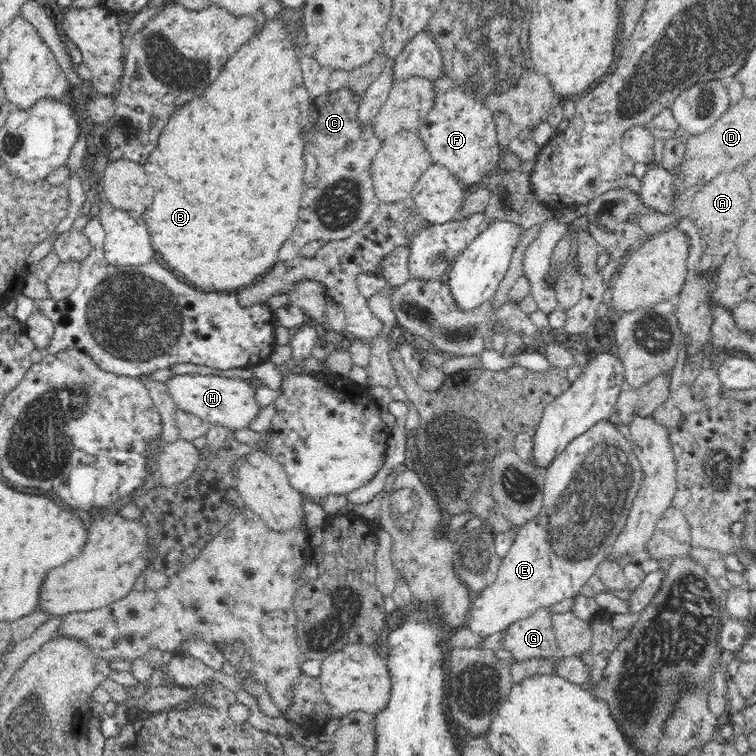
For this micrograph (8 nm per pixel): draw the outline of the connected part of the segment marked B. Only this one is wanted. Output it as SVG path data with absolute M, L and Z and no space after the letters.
M280 15L273 20L268 20L266 28L258 31L248 44L244 44L232 56L232 60L222 68L216 82L210 84L210 88L206 88L199 97L188 101L170 117L166 128L160 133L157 147L150 153L149 161L143 165L150 184L154 186L152 212L144 216L154 250L160 254L160 258L166 262L166 266L172 273L197 290L235 293L236 290L260 280L278 262L278 251L299 220L302 180L304 180L304 160L302 160L304 142L300 136L300 122L302 122L302 114L304 114L304 120L307 120L306 112L309 112L313 98L304 87L298 62L300 54L294 51L292 43L288 41L286 24L287 22L284 22Z

